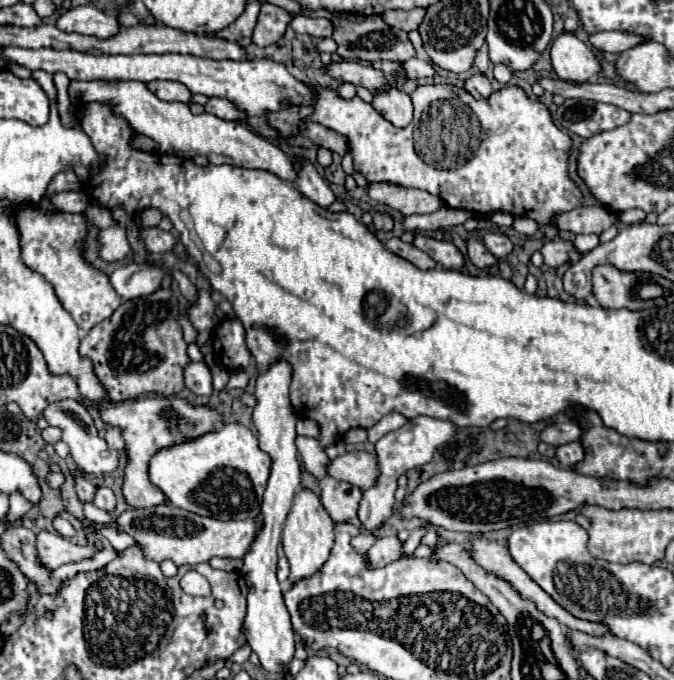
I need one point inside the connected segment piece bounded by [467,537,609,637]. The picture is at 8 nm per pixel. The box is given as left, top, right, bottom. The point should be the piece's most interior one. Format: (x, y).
(492, 556)

